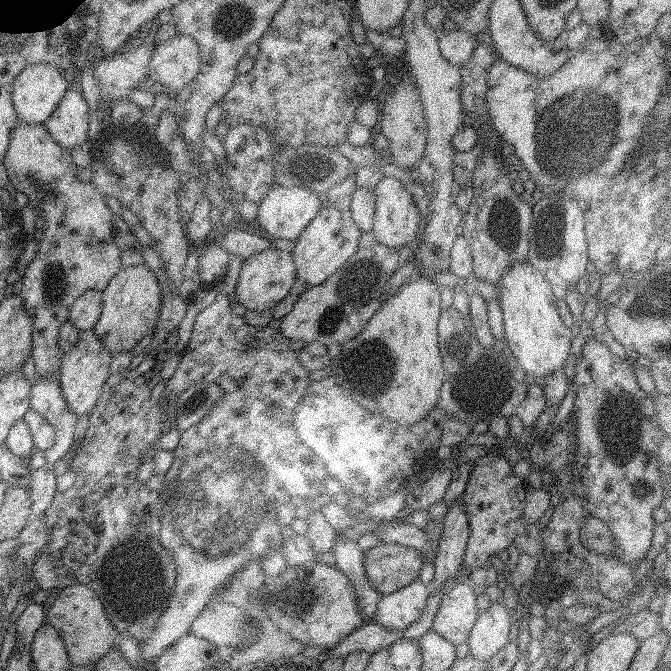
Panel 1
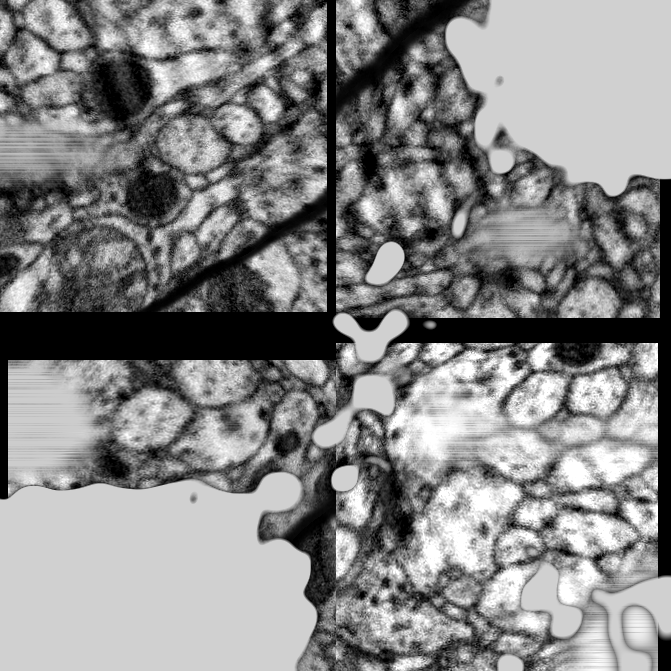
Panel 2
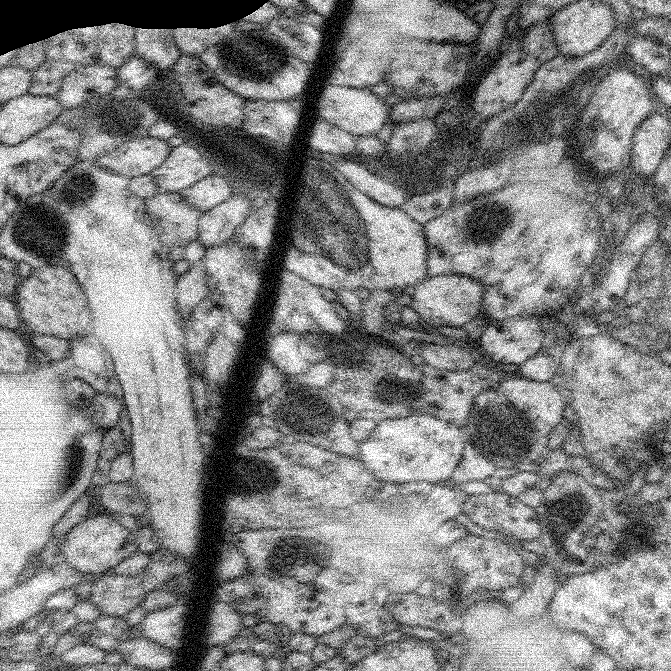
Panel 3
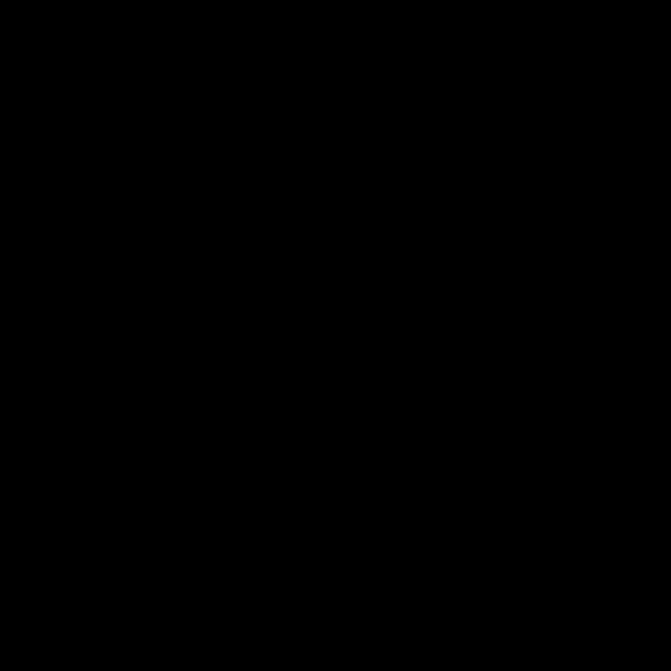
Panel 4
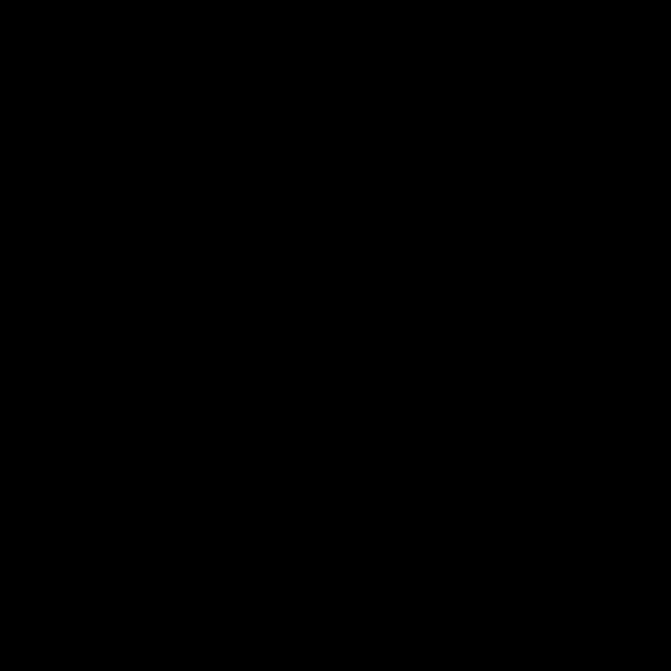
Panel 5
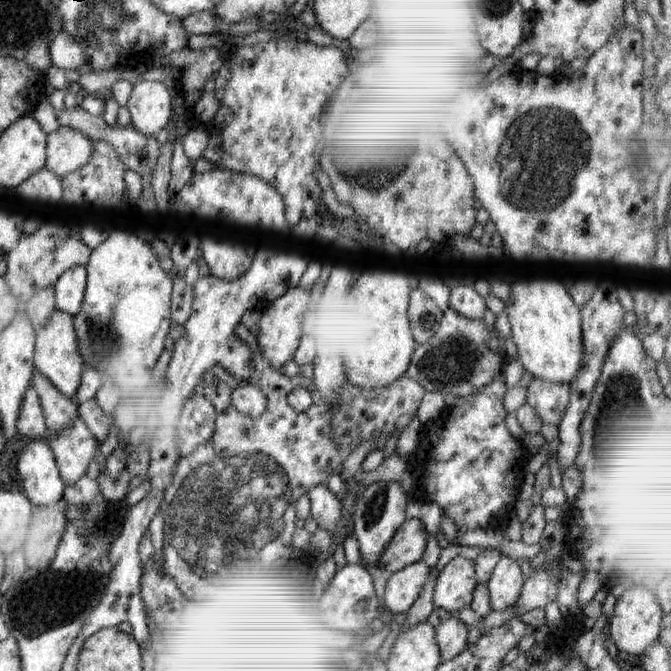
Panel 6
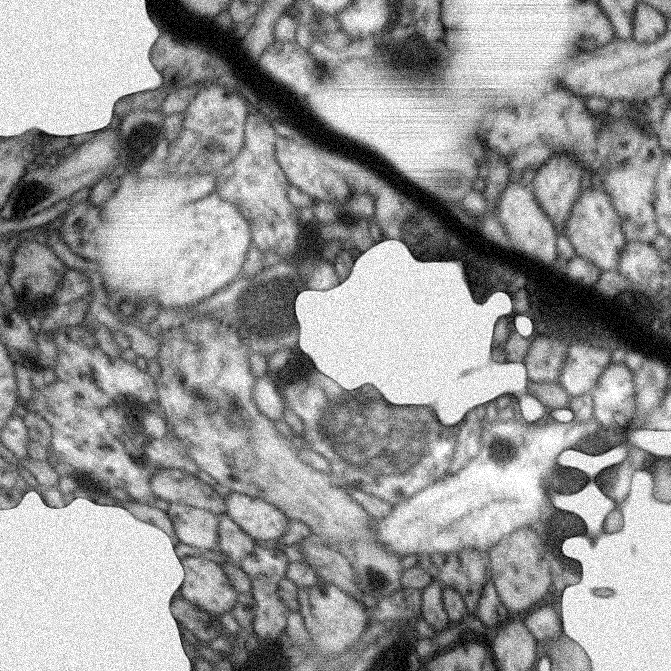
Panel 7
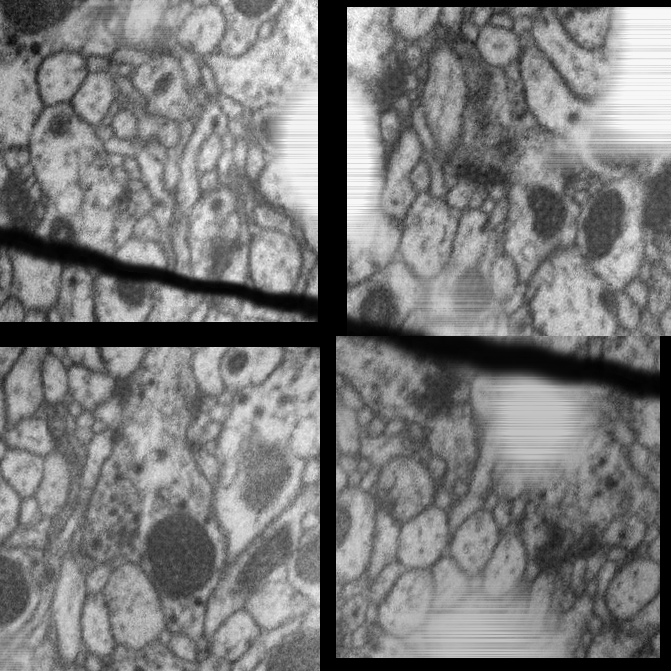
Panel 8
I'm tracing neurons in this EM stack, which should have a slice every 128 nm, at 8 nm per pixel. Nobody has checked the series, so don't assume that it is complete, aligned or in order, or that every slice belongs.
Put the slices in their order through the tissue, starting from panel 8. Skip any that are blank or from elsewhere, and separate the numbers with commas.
8, 1, 2, 6, 7, 3

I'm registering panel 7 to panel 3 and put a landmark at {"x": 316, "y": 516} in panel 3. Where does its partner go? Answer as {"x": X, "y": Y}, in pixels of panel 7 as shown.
{"x": 160, "y": 385}

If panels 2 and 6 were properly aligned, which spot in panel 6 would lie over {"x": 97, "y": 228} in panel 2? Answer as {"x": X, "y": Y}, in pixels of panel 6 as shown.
{"x": 179, "y": 532}

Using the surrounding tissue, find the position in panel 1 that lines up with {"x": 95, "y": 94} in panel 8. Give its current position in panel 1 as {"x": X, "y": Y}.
{"x": 68, "y": 120}

